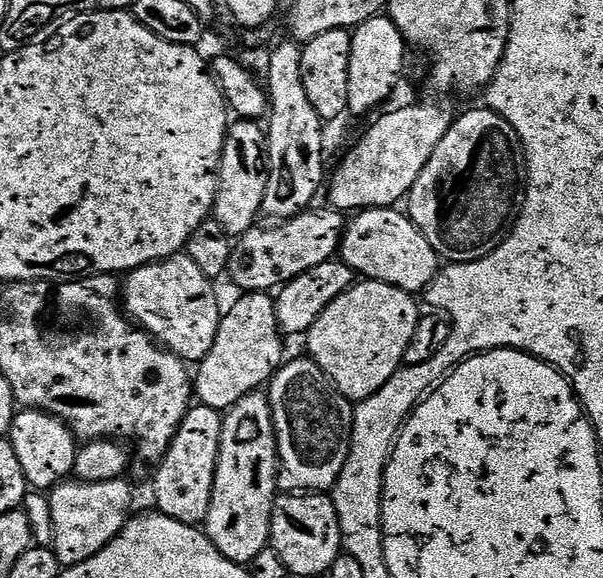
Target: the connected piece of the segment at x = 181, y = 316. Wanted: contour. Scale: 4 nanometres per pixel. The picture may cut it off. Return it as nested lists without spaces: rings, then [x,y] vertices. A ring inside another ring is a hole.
[[[180,252],[165,260],[145,264],[128,273],[126,280],[121,290],[126,313],[162,347],[184,360],[191,360],[191,358],[200,360],[210,353],[215,344],[215,338],[218,337],[223,306],[221,308],[219,304],[219,298],[213,286],[214,281],[203,274],[203,270],[200,270],[199,266],[191,260],[188,253]]]

